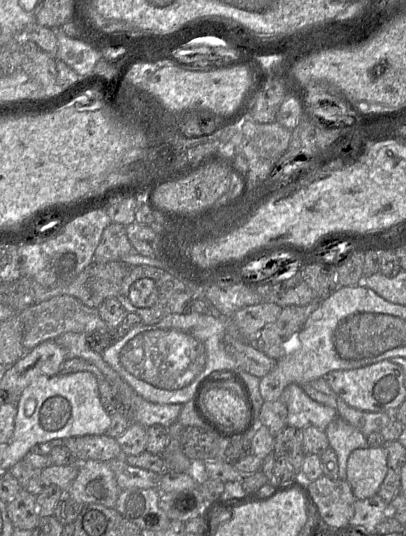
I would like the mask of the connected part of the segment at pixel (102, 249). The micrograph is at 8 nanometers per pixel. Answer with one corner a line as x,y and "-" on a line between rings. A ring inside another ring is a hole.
110,223
102,234
100,243
95,250
93,263
121,261
122,257
134,252
128,240
124,225

